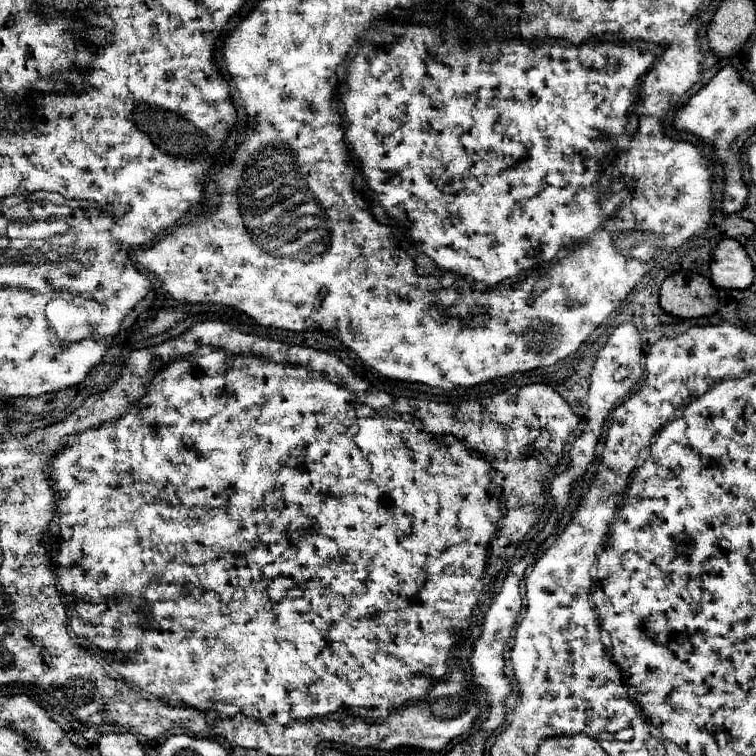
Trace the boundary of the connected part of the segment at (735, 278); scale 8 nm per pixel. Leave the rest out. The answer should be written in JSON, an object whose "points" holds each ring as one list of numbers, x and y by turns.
{"points":[[723,239,715,247,709,265,709,279,717,289,747,289,755,271,749,255,735,239]]}

